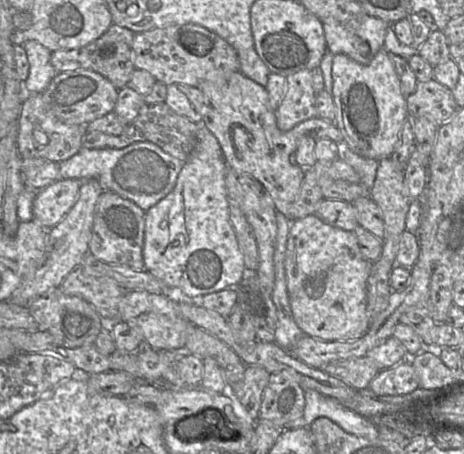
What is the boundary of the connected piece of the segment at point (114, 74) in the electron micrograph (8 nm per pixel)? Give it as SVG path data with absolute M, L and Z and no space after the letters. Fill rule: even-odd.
M112 24L107 31L90 44L72 50L58 50L51 53L51 64L57 72L86 69L97 72L108 79L117 89L128 86L136 69L133 63L132 43L134 33L128 28Z

